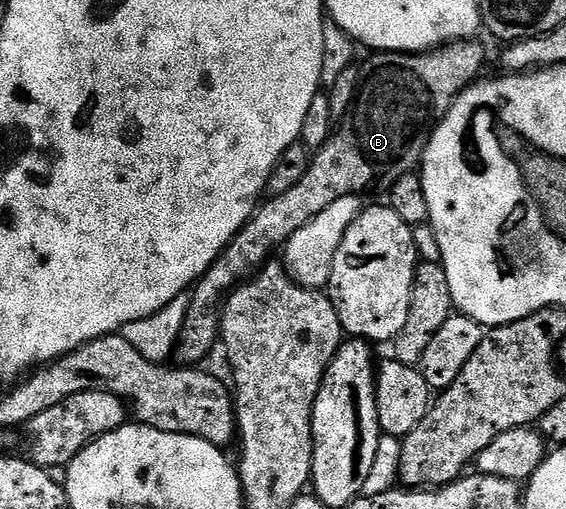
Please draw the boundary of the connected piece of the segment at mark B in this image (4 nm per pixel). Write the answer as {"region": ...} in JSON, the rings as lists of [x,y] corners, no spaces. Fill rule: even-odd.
{"region":[[[476,40],[447,42],[435,50],[415,54],[385,50],[367,56],[364,67],[358,70],[356,95],[350,108],[339,119],[328,141],[311,155],[302,180],[298,180],[290,192],[271,195],[269,202],[261,201],[216,263],[191,287],[184,327],[174,351],[179,365],[195,367],[203,363],[200,361],[215,346],[217,349],[220,338],[217,307],[229,292],[253,277],[295,230],[342,196],[364,196],[367,190],[383,182],[391,184],[403,174],[415,171],[436,123],[451,108],[457,94],[481,77],[480,69],[484,66],[484,50]]]}

